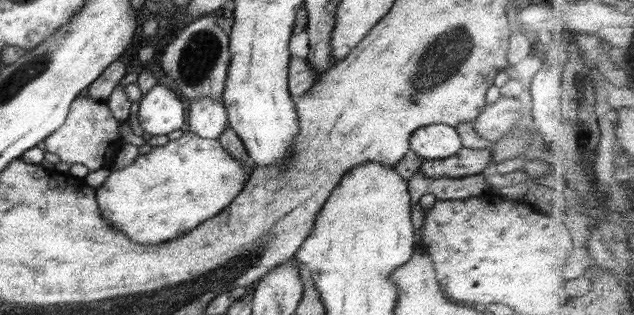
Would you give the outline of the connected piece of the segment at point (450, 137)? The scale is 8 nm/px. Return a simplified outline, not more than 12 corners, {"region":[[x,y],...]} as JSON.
{"region":[[446,124],[413,131],[409,149],[425,160],[456,155],[459,133]]}

